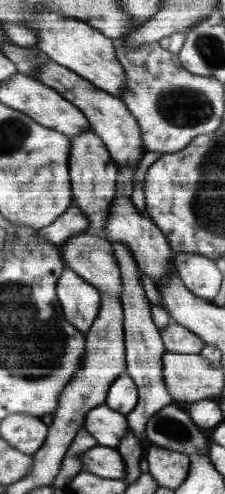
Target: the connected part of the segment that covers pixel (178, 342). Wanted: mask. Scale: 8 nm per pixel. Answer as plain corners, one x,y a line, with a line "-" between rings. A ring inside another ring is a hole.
174,321
160,331
165,352
200,354
205,347
205,341
200,336

